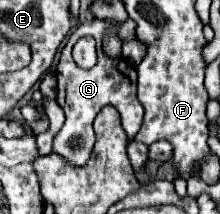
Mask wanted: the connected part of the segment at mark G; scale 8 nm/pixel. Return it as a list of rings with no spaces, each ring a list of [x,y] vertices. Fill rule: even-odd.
[[[94,19],[92,23],[82,23],[70,35],[66,47],[60,53],[60,61],[58,61],[58,67],[56,67],[56,81],[58,81],[58,97],[56,97],[56,101],[62,107],[64,115],[66,115],[66,121],[64,121],[62,129],[54,135],[52,153],[60,155],[64,159],[64,163],[68,163],[72,167],[82,167],[84,163],[88,163],[88,159],[92,155],[92,149],[94,149],[94,143],[96,143],[96,133],[92,129],[92,123],[94,123],[94,117],[98,115],[98,111],[104,105],[112,105],[112,107],[118,109],[120,119],[122,119],[122,127],[124,127],[124,131],[128,135],[128,141],[134,139],[136,131],[142,125],[144,107],[136,99],[136,83],[130,79],[128,73],[118,69],[120,59],[112,59],[112,57],[102,53],[102,37],[104,37],[104,33],[108,29],[110,29],[110,25],[106,21],[98,21],[98,19]],[[84,35],[92,35],[96,39],[96,43],[98,43],[98,63],[92,69],[82,69],[72,59],[72,47]],[[74,135],[82,139],[82,147],[80,149],[72,149],[68,145],[68,139],[74,137]]]

